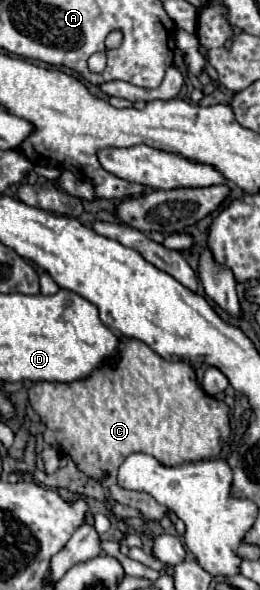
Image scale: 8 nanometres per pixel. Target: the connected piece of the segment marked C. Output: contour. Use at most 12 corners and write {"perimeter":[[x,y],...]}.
{"perimeter":[[140,340],[88,380],[36,382],[30,406],[112,500],[134,452],[162,466],[216,458],[230,408],[190,364]]}

